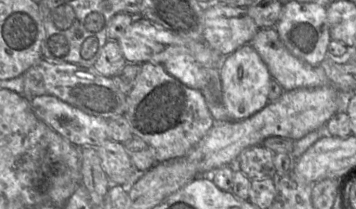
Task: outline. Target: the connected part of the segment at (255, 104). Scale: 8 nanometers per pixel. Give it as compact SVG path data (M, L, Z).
M246 44L232 54L221 58L219 68L223 100L229 119L247 119L262 110L268 104L268 94L272 76L266 64L250 44Z

